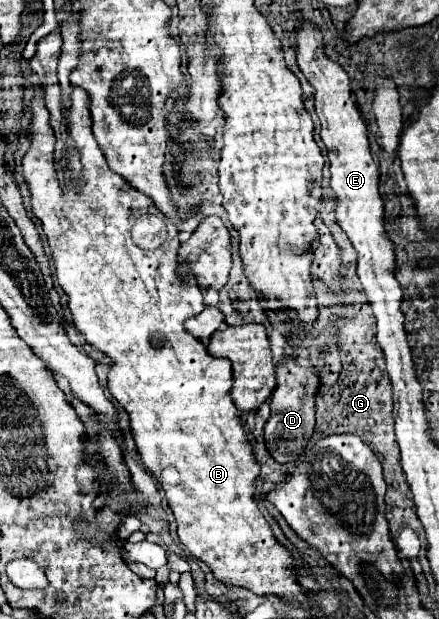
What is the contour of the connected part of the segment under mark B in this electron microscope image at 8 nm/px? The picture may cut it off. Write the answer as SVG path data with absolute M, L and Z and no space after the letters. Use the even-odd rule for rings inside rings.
M72 85L70 107L64 109L66 127L62 129L62 137L68 137L74 147L62 151L60 171L64 173L64 183L60 183L54 159L56 131L50 125L44 91L34 87L34 97L30 101L32 125L26 133L28 151L22 157L22 175L30 189L32 213L40 219L42 231L48 239L56 267L56 279L68 297L72 321L94 349L112 359L108 369L108 391L128 411L140 459L150 475L166 491L168 505L178 523L180 543L196 559L204 561L214 577L226 585L248 587L256 595L278 595L288 601L308 603L304 589L292 575L294 561L290 559L290 553L276 541L270 525L254 503L254 479L260 473L260 465L252 455L248 437L230 399L230 361L214 359L206 345L184 329L184 321L198 315L204 309L204 301L198 283L190 275L180 277L178 273L182 263L178 261L180 241L176 239L176 231L172 231L170 239L154 251L144 251L132 241L130 229L134 221L142 213L158 215L160 211L146 195L132 189L124 177L108 167L92 135L92 117L88 105L88 93ZM70 153L80 155L82 175L78 185L74 179L70 179Z

